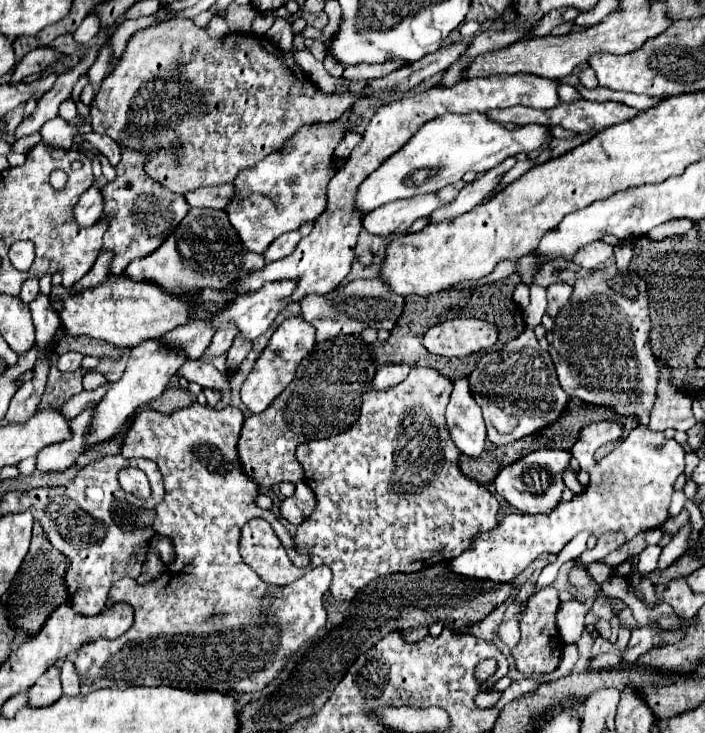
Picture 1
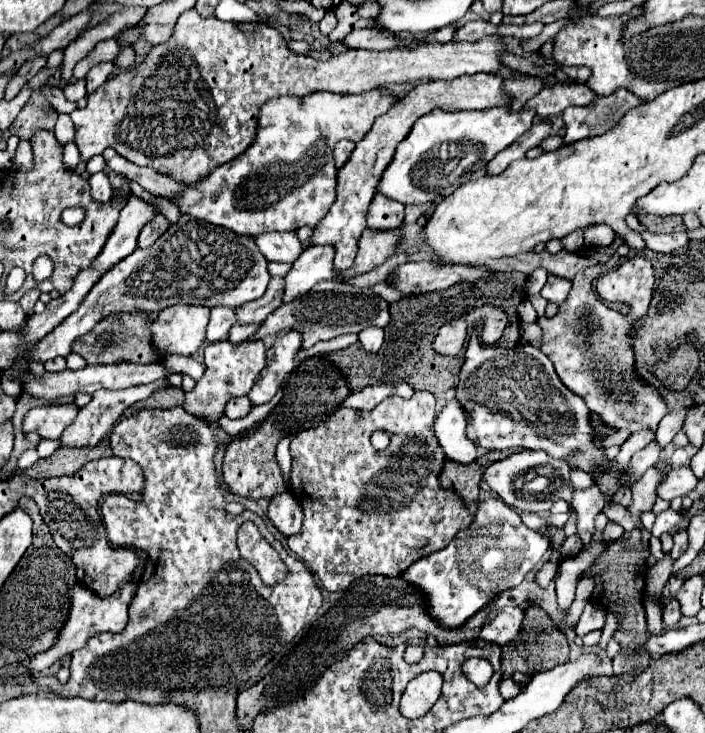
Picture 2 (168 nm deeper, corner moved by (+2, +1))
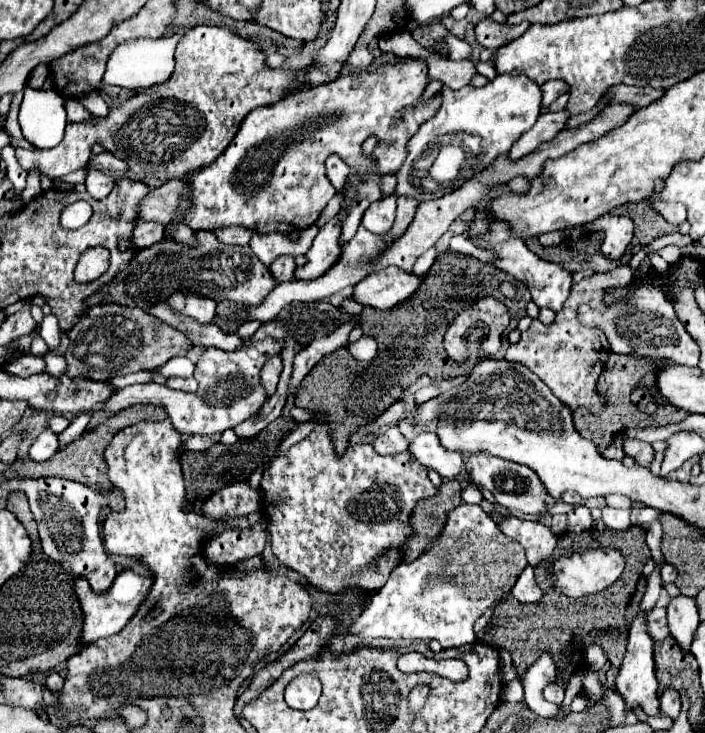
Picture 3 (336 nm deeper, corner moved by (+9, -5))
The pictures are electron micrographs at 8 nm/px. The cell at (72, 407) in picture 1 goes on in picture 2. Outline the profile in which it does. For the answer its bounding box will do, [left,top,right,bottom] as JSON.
[24,404,78,438]

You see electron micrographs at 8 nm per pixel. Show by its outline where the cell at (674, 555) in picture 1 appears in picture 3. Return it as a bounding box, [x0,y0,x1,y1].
[615,614,659,716]

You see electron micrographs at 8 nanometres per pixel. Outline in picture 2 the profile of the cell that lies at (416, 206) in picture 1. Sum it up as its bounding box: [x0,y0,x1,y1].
[366,194,404,230]

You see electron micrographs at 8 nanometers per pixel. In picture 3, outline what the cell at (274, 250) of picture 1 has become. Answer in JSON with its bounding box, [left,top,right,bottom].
[249,225,319,266]

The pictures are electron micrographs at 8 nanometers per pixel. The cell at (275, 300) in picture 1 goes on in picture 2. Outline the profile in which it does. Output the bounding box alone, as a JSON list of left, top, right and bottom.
[282,246,334,302]

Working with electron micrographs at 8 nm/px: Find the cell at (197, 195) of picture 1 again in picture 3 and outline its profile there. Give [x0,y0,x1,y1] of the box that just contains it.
[87,152,127,172]

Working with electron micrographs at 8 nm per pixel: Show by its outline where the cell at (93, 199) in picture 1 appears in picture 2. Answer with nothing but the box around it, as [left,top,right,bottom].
[90,172,112,204]

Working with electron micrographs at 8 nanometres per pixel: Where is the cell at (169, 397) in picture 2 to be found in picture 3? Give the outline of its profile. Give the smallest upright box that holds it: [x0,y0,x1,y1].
[5,404,167,492]

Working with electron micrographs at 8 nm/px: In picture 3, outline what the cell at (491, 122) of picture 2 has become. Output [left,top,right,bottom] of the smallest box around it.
[395,70,541,200]

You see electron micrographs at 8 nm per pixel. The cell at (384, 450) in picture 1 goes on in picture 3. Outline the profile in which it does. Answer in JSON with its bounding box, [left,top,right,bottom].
[261,426,433,592]

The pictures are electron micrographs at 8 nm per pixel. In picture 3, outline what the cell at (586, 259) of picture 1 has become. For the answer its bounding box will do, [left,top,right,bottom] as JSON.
[351,266,423,310]

